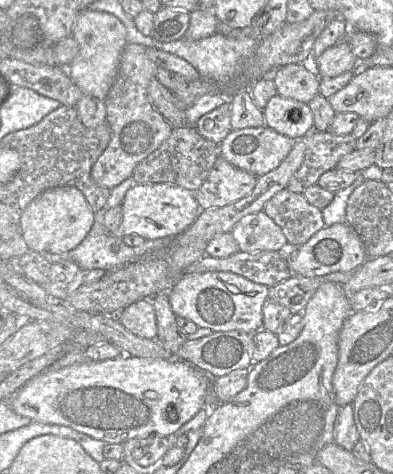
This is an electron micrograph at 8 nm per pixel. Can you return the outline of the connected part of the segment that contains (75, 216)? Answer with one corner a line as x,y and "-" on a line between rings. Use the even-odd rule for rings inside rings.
74,186
47,189
25,208
21,215
21,234
30,250
40,254
66,255
88,235
95,221
83,193

